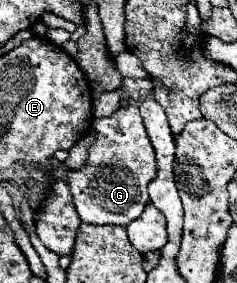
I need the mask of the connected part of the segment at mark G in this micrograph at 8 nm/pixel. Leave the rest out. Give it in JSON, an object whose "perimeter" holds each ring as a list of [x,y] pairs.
{"perimeter":[[[130,102],[120,106],[108,118],[92,122],[96,140],[88,150],[88,158],[80,170],[68,170],[66,184],[74,198],[76,212],[84,224],[130,224],[148,204],[148,184],[156,176],[156,158],[152,144],[142,128],[138,104]]]}

